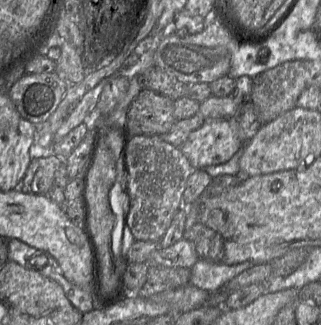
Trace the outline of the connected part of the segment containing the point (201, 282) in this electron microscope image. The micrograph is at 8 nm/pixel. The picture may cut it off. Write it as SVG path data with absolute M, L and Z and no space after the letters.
M199 259L189 269L191 272L189 285L206 291L218 290L254 264L251 262L241 262L228 265L224 262L213 263L208 260Z

